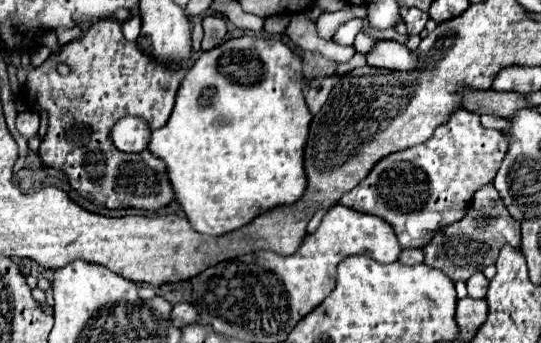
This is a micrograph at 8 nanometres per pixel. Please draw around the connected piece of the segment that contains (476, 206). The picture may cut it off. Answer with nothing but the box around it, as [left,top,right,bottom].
[424,183,520,281]

